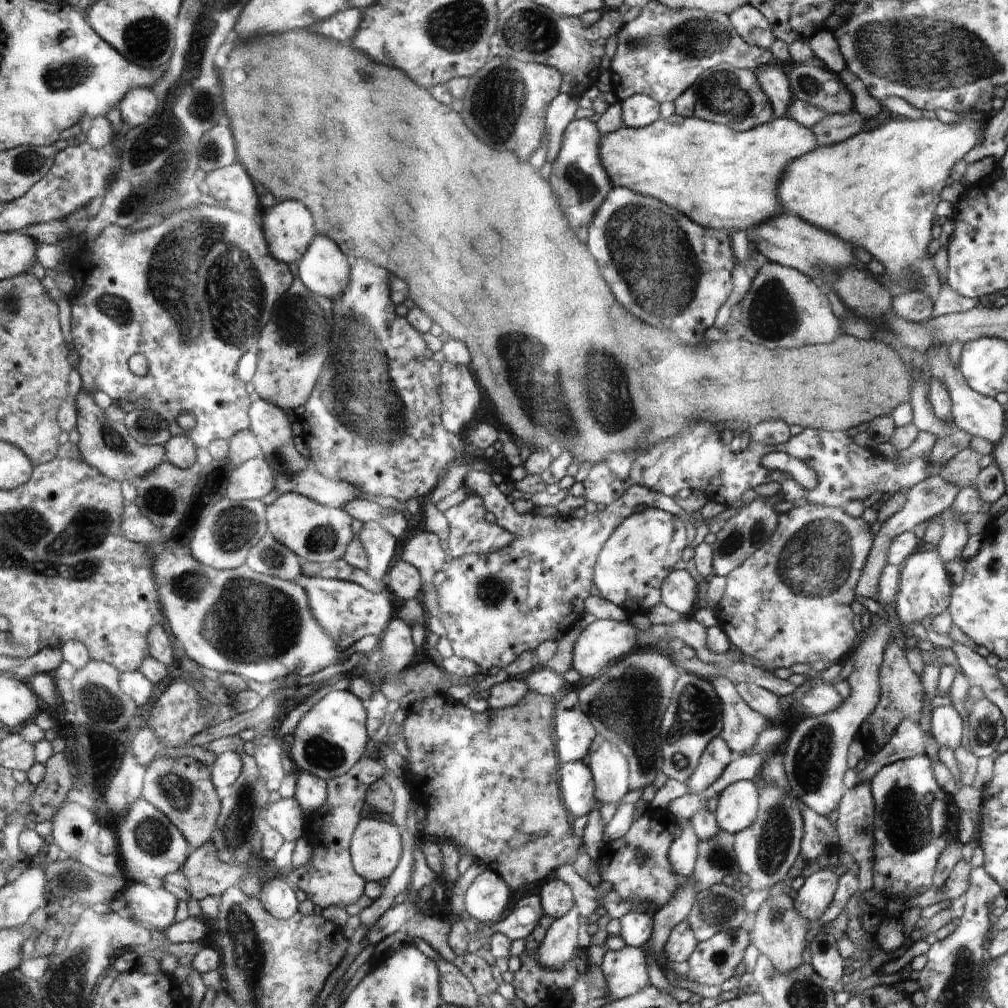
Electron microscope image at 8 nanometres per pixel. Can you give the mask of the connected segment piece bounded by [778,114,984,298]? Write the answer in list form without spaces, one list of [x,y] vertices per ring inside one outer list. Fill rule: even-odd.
[[[962,114],[960,118],[956,122],[942,123],[936,118],[911,120],[888,116],[877,126],[866,128],[841,143],[819,145],[816,150],[786,166],[781,181],[781,184],[786,182],[782,188],[784,192],[782,196],[778,194],[782,200],[782,211],[802,217],[802,220],[809,221],[853,247],[864,248],[880,261],[886,275],[905,282],[908,290],[914,288],[934,298],[933,295],[940,290],[940,280],[930,262],[932,257],[926,256],[934,210],[940,202],[940,192],[946,186],[950,170],[976,147],[976,130],[979,123],[984,123],[982,116],[976,114]]]

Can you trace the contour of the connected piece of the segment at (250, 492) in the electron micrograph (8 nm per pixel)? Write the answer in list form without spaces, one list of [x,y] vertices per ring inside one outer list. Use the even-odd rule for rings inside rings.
[[[252,458],[236,470],[236,480],[230,486],[228,496],[238,498],[264,499],[274,490],[274,474],[262,458]]]

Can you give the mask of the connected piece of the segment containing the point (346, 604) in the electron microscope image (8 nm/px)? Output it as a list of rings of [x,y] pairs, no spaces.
[[[306,578],[302,580],[306,592],[310,592],[310,608],[314,608],[314,620],[318,626],[334,638],[338,648],[350,648],[354,642],[364,638],[366,634],[382,634],[392,618],[392,598],[384,590],[380,594],[372,594],[358,584],[326,580],[326,578]]]

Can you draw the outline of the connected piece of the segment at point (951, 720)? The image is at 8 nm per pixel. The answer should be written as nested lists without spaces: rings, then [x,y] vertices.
[[[951,704],[933,710],[931,736],[940,747],[956,751],[965,742],[962,715],[963,712]]]

